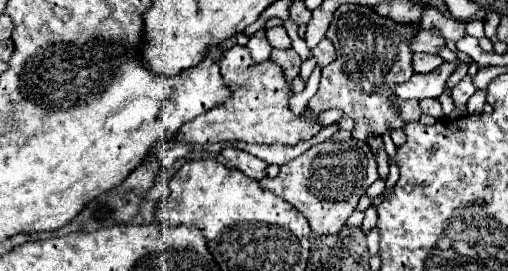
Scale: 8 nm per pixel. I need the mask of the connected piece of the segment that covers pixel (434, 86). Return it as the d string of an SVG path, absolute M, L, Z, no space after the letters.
M444 63L442 69L434 69L430 73L416 73L412 75L410 81L396 85L394 91L400 99L438 97L444 91L446 79L452 75L454 69L456 69L456 63Z

